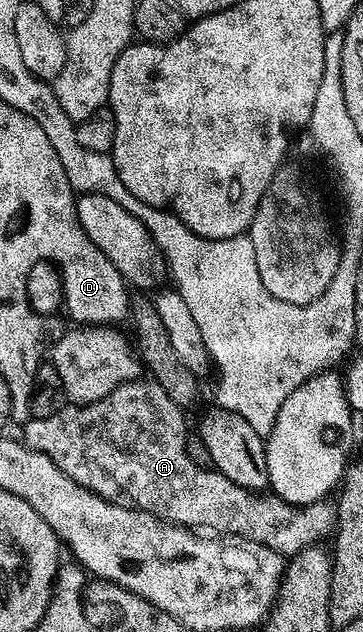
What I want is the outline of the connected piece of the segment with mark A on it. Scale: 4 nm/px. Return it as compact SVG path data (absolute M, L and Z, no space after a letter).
M135 381L132 383L121 383L116 389L112 389L112 393L108 393L108 397L104 397L95 403L84 403L81 405L65 405L61 409L53 413L50 417L43 419L29 418L21 428L20 435L24 442L33 449L44 453L51 459L56 466L64 473L68 473L68 477L72 477L72 481L76 481L76 485L84 485L84 489L88 489L92 493L96 493L100 498L115 503L121 507L129 507L135 511L147 511L149 515L155 515L159 521L168 523L176 523L179 527L187 529L206 529L202 527L211 527L211 532L221 533L226 537L237 537L240 539L251 539L253 543L263 543L268 549L272 549L277 555L289 557L295 555L297 551L302 551L306 547L312 547L323 542L322 538L329 536L336 527L336 507L333 502L323 501L321 503L309 503L303 507L294 507L290 503L278 498L273 493L255 493L245 491L242 487L236 485L232 481L228 481L228 477L224 477L219 471L198 470L196 465L188 459L188 453L185 452L185 441L188 434L186 428L186 419L183 408L176 405L176 401L172 401L172 397L168 397L168 393L164 393L164 389L160 389L160 385L153 381Z

